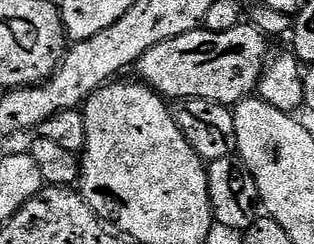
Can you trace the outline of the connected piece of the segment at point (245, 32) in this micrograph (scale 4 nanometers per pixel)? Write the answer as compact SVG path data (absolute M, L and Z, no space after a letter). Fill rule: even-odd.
M248 21L225 32L197 29L154 45L136 62L134 71L165 100L201 99L231 108L259 88L264 65L270 58L268 43L266 36Z

